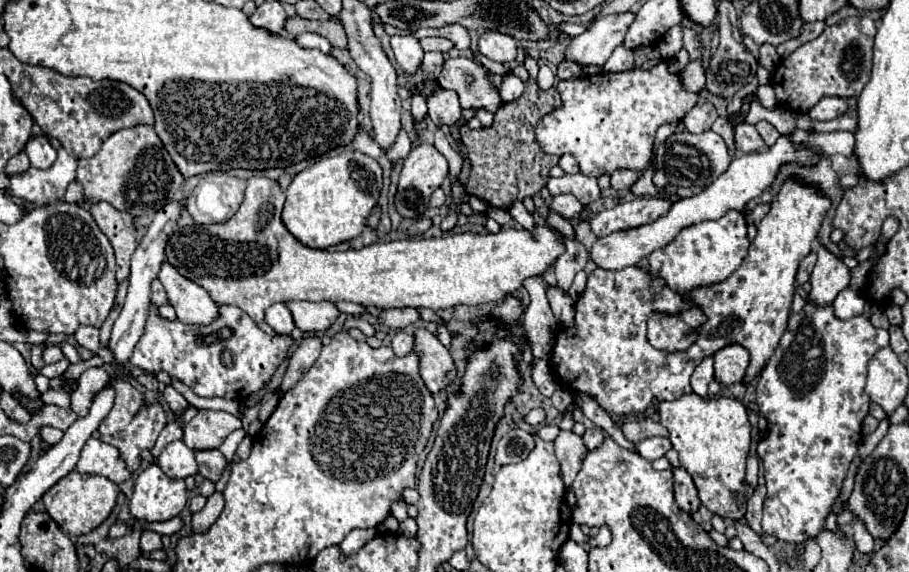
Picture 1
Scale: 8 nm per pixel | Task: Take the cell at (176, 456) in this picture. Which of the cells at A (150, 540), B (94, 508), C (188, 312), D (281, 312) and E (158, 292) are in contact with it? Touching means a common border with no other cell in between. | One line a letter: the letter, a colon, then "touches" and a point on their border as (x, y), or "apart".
A: apart
B: apart
C: apart
D: apart
E: apart

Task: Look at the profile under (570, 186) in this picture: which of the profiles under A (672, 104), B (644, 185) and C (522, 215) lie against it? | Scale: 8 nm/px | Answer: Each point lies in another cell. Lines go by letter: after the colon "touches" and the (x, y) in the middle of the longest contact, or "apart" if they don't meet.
A: touches (588, 174)
B: apart
C: apart

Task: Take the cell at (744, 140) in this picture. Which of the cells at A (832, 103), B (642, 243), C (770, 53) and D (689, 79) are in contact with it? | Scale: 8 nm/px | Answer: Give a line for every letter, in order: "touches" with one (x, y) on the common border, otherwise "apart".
A: apart
B: touches (753, 152)
C: apart
D: apart

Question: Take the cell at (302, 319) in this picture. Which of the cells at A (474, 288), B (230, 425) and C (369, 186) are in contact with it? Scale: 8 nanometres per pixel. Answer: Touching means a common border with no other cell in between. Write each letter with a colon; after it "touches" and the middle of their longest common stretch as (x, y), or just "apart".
A: touches (311, 300)
B: apart
C: apart

